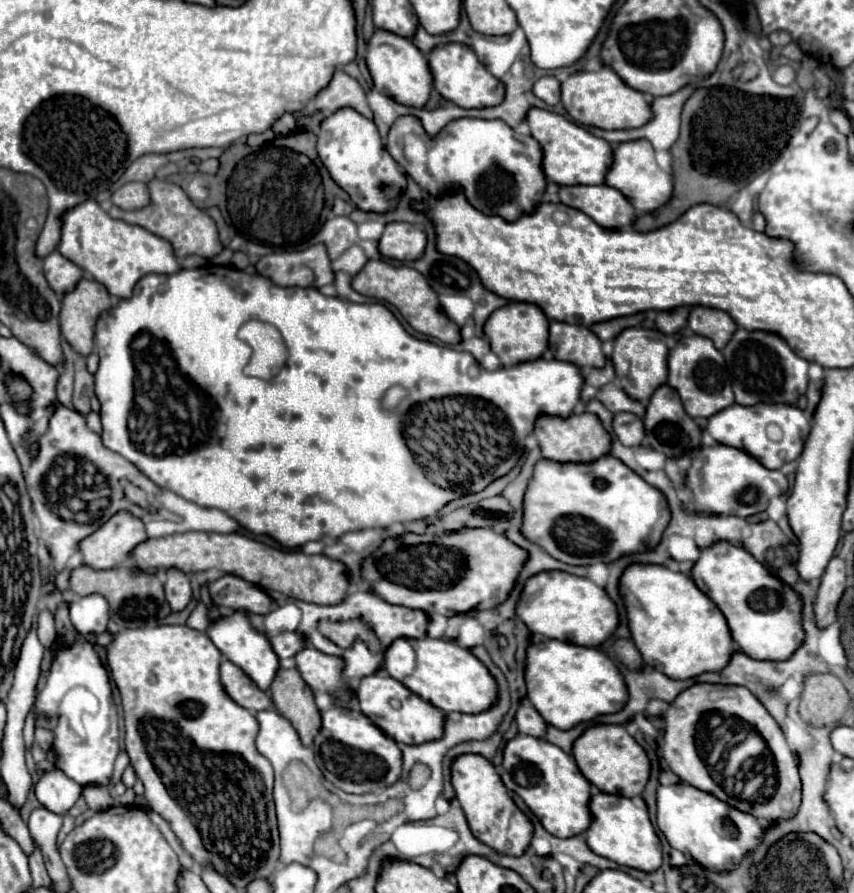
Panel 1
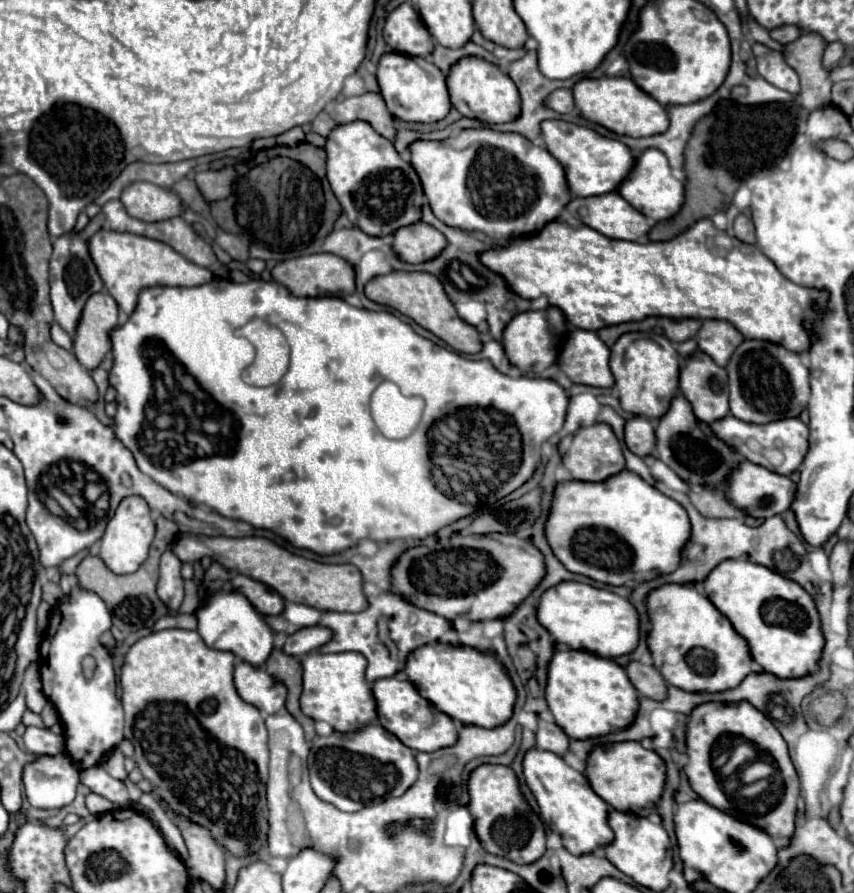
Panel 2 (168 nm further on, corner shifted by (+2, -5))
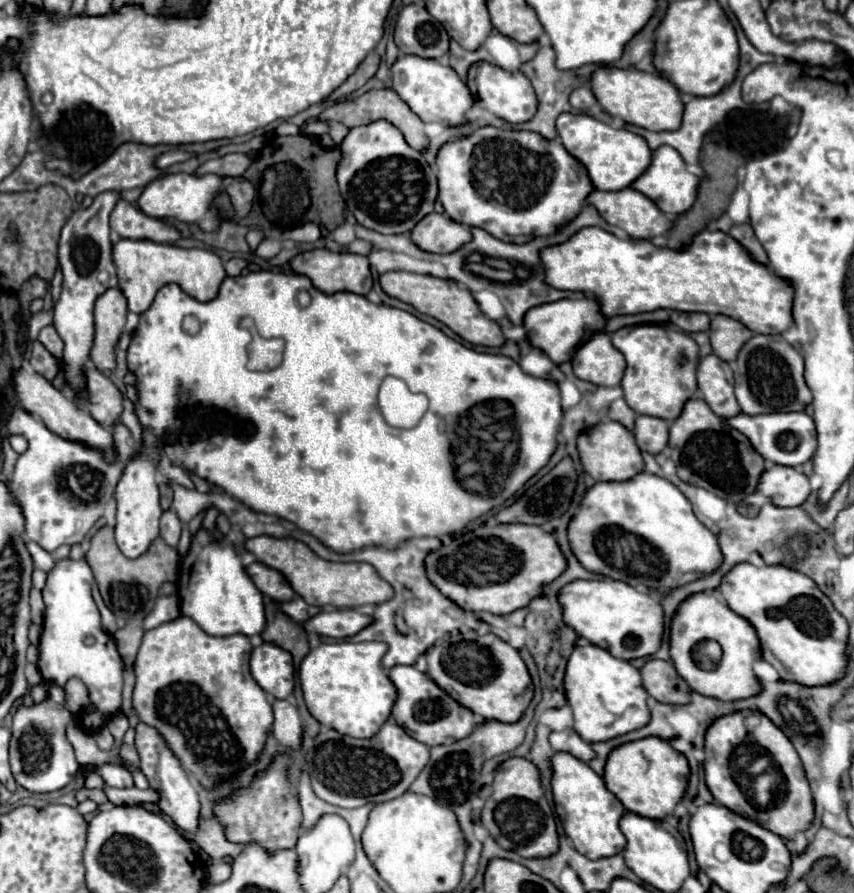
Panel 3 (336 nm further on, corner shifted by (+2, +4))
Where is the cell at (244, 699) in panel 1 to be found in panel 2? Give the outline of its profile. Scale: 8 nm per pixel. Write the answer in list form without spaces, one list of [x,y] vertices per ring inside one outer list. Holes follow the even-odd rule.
[[[237,661],[235,665],[235,687],[241,699],[263,713],[277,713],[285,707],[285,685],[275,677],[269,677],[265,669],[253,667],[247,661]]]

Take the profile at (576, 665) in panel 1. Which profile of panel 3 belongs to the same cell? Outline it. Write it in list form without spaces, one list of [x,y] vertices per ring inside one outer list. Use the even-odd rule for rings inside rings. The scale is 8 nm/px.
[[[577,646],[567,660],[563,682],[567,704],[573,710],[573,728],[585,742],[603,742],[649,722],[647,692],[641,686],[639,670],[603,648]]]

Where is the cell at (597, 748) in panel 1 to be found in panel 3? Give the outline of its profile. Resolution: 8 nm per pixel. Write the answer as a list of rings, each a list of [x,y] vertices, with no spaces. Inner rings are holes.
[[[657,736],[641,738],[613,748],[607,756],[603,774],[609,792],[613,792],[629,812],[655,820],[671,814],[673,808],[681,802],[687,778],[689,778],[689,764],[685,756],[675,752],[667,740],[661,740]]]

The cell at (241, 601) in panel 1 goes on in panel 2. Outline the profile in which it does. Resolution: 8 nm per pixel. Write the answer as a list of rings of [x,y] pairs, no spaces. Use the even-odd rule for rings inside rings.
[[[237,575],[233,579],[233,589],[243,593],[263,615],[281,615],[285,609],[285,599],[275,589],[247,575]]]

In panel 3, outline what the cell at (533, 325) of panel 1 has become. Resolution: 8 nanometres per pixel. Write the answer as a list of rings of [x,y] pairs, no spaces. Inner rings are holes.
[[[581,298],[581,300],[557,300],[549,304],[541,304],[531,308],[523,318],[523,328],[527,332],[529,342],[533,342],[535,336],[535,348],[543,350],[551,362],[563,364],[571,360],[573,352],[579,344],[583,344],[595,330],[605,328],[605,318],[599,312],[599,304],[593,298]]]

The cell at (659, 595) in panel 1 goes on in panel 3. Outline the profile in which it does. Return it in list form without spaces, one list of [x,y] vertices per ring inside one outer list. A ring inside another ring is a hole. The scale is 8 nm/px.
[[[718,590],[717,594],[713,595],[707,594],[707,592],[691,594],[679,604],[677,612],[671,618],[669,656],[671,656],[671,662],[677,670],[677,674],[695,692],[701,692],[705,696],[713,696],[719,700],[739,700],[745,696],[753,696],[753,692],[759,692],[759,682],[751,668],[751,664],[761,656],[759,638],[757,638],[753,626],[745,618],[741,618],[733,610],[729,610],[729,606]],[[707,638],[717,640],[723,648],[723,658],[715,670],[701,670],[691,660],[691,648],[699,640],[707,640]]]

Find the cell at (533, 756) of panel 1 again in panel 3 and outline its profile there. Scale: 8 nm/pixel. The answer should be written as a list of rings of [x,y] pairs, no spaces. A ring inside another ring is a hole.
[[[555,752],[551,756],[551,790],[555,812],[563,824],[565,834],[575,844],[575,850],[591,860],[601,856],[613,856],[625,846],[625,836],[619,830],[619,818],[625,814],[623,804],[607,790],[601,776],[597,776],[585,762],[569,756],[567,752]]]

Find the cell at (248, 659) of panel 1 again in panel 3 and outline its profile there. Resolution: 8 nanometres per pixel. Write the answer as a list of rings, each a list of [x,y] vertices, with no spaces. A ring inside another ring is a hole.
[[[205,530],[193,540],[187,558],[181,560],[179,572],[181,612],[195,620],[209,636],[257,636],[265,630],[265,606],[263,594],[249,580],[233,546],[219,548],[211,542]]]

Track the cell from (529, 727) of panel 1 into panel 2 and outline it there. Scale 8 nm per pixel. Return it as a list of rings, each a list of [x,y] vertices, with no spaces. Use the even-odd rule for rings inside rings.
[[[539,721],[537,749],[545,749],[545,751],[551,751],[563,757],[565,753],[569,753],[569,737],[557,723]]]

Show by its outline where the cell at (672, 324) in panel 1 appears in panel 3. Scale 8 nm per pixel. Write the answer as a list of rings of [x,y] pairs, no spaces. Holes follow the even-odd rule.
[[[669,312],[669,320],[679,326],[683,332],[703,332],[709,328],[709,314],[697,314],[697,312]]]

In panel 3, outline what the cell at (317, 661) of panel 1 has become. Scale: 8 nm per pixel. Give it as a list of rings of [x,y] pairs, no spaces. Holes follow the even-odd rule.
[[[381,642],[322,643],[319,648],[311,650],[299,668],[299,682],[301,682],[305,704],[307,704],[307,710],[311,712],[311,716],[315,720],[319,720],[323,726],[333,728],[333,730],[353,736],[353,738],[373,736],[381,728],[381,724],[389,718],[393,700],[395,700],[395,686],[381,668],[381,656],[385,652],[387,652],[387,648]]]

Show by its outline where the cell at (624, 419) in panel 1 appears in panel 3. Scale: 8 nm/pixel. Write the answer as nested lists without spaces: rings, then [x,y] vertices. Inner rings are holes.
[[[637,416],[633,436],[641,452],[659,454],[667,444],[669,422],[653,416]]]

